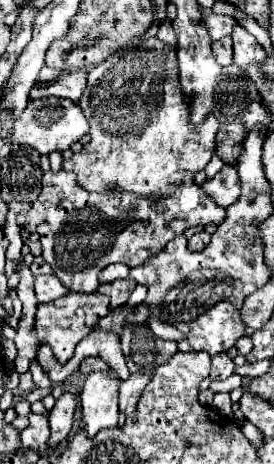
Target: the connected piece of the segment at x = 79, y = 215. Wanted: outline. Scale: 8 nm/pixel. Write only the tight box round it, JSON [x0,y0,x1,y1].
[18,172,226,292]

